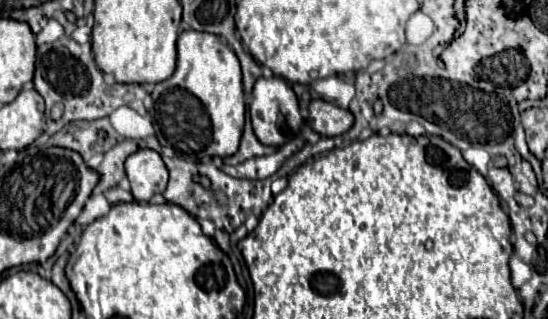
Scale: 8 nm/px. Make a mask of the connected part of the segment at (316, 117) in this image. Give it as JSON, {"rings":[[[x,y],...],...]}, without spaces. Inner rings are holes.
{"rings":[[[318,98],[318,100],[312,100],[310,104],[308,124],[320,136],[340,136],[352,128],[354,116],[348,108],[340,108],[332,102]]]}

